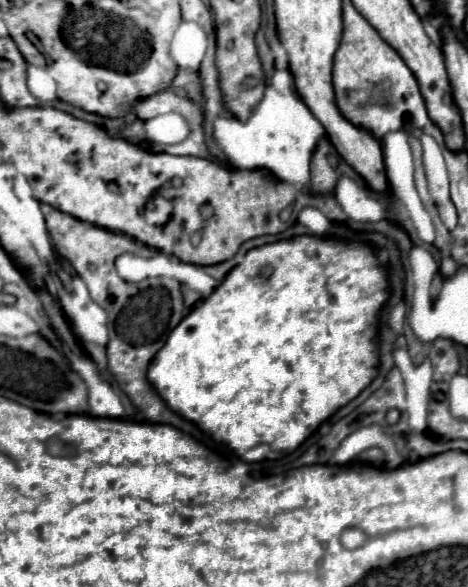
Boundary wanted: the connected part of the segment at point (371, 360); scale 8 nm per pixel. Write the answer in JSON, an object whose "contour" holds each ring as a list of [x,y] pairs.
{"contour":[[[296,236],[292,240],[280,240],[254,248],[246,254],[244,262],[232,268],[222,284],[212,292],[210,298],[202,300],[176,328],[170,332],[170,338],[158,350],[148,368],[148,382],[156,388],[158,396],[166,406],[180,414],[182,418],[194,422],[204,430],[212,440],[228,446],[244,462],[262,462],[272,460],[272,452],[294,452],[324,420],[328,420],[338,408],[354,400],[378,374],[378,348],[376,348],[376,320],[382,304],[390,296],[390,286],[386,270],[378,266],[376,254],[366,244],[346,244],[338,240],[318,238],[318,236]]]}

